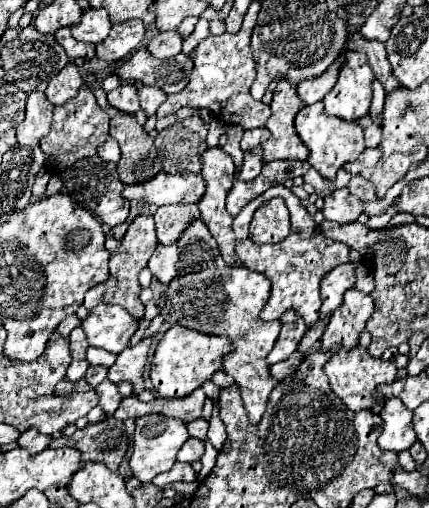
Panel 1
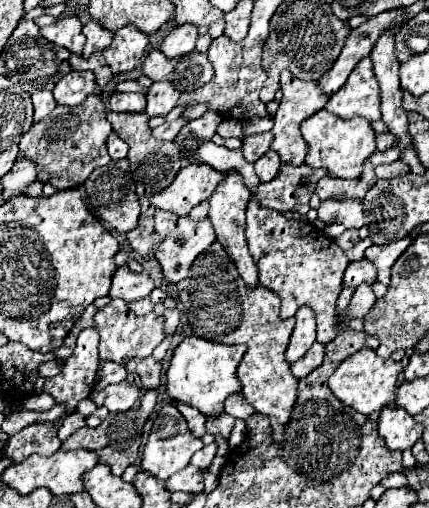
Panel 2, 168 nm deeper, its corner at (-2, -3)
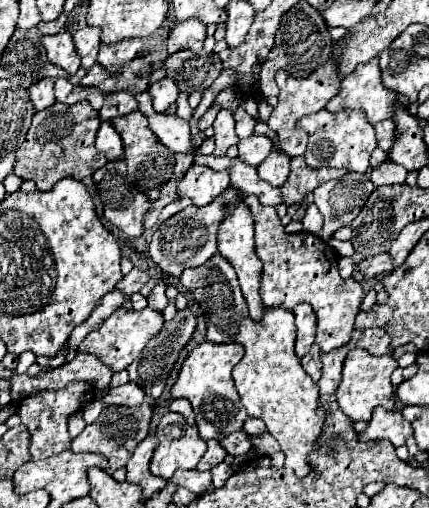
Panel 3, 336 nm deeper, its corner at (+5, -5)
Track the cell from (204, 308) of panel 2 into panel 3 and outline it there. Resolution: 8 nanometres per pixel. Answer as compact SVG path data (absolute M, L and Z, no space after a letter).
M215 253L209 261L205 261L205 265L197 269L185 269L179 281L187 289L191 301L197 303L207 317L205 339L215 343L235 341L245 347L243 359L233 369L233 381L241 403L251 417L263 419L267 431L279 441L281 451L285 453L285 467L293 469L297 477L305 477L309 473L307 455L315 449L325 411L317 405L317 385L301 369L301 363L293 353L297 331L293 313L269 307L263 311L259 321L251 319L235 277L235 269L219 253Z

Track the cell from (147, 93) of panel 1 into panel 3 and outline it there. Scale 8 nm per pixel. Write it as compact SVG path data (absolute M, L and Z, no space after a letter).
M161 79L149 87L149 95L153 99L153 109L157 113L163 113L171 103L175 103L179 89L171 79Z

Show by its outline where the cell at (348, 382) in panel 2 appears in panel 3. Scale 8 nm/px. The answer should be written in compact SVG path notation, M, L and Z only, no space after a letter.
M353 349L345 363L341 373L341 383L337 387L337 403L341 411L351 417L353 421L369 421L375 407L383 407L390 411L395 408L393 385L391 385L391 373L397 369L397 361L391 355L369 355L365 349Z

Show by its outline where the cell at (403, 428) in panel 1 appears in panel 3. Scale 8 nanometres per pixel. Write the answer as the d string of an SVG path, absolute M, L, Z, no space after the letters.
M377 407L373 411L369 427L363 433L359 433L359 439L361 441L389 439L395 447L401 447L411 435L413 435L413 427L409 421L403 419L399 409L385 411L383 407Z

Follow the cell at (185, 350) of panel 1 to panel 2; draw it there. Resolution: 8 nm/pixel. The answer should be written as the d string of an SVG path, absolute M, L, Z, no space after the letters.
M186 337L174 351L170 369L168 369L168 395L176 401L184 401L196 407L206 417L218 417L224 413L224 401L240 393L240 379L236 377L238 363L246 353L246 345L222 345L206 341L202 337Z

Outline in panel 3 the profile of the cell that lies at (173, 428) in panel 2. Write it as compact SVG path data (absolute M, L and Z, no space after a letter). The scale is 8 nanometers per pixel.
M165 413L155 429L155 437L157 437L157 447L153 451L149 471L161 479L171 479L171 475L177 469L195 469L195 465L199 463L199 459L207 447L205 441L199 437L197 427L187 425L183 415L179 415L179 413Z

